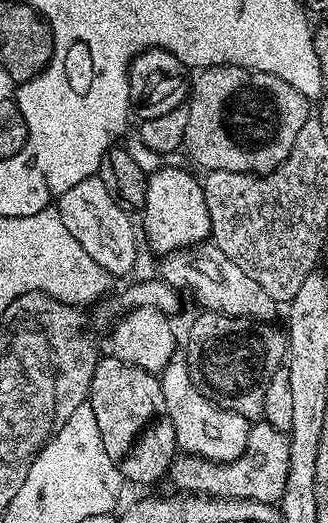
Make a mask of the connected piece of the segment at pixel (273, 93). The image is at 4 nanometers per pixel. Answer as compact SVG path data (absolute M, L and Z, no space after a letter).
M215 65L199 70L195 76L196 82L186 101L188 118L183 148L188 149L189 155L201 165L201 170L217 169L260 175L288 156L294 147L294 141L298 139L298 131L302 131L302 127L308 122L309 98L303 97L298 90L290 87L290 83L274 75L256 73L253 69L233 65Z

